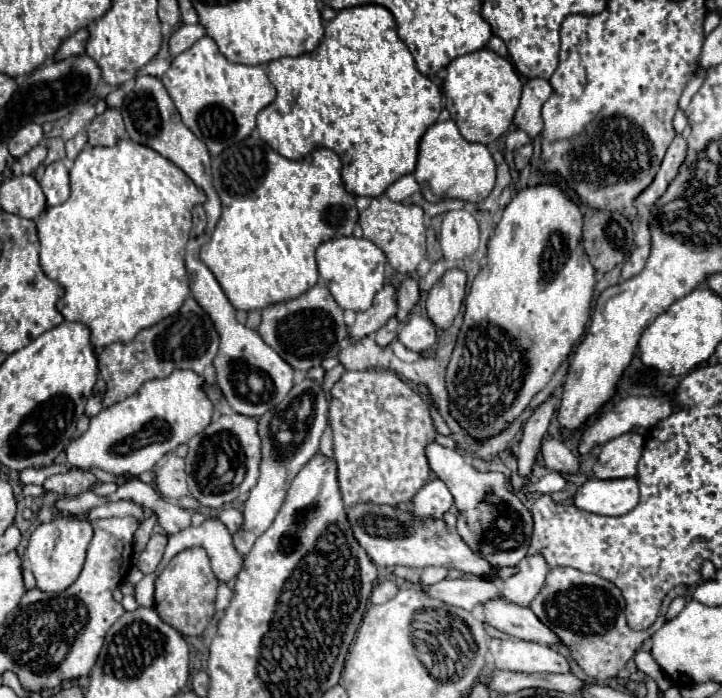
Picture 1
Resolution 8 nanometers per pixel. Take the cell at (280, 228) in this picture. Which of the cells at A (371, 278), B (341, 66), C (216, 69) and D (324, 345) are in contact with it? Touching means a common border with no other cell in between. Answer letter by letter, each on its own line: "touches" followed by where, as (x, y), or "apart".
A: touches (322, 243)
B: touches (306, 155)
C: touches (233, 144)
D: touches (292, 297)

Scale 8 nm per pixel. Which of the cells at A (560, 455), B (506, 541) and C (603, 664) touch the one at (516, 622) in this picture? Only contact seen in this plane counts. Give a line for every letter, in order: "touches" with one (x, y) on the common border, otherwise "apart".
A: apart
B: apart
C: touches (544, 624)

